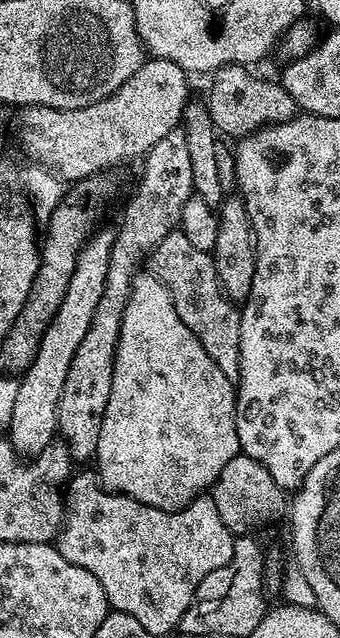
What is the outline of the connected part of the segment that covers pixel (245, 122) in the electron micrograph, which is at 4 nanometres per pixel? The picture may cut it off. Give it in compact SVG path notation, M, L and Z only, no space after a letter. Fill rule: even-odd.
M231 63L220 67L211 76L212 84L208 87L208 112L214 121L217 132L221 136L236 135L243 137L252 135L261 127L269 127L272 123L285 123L298 113L294 97L286 93L283 82L264 84L262 80L255 79L247 66ZM264 99L264 103L262 102Z

